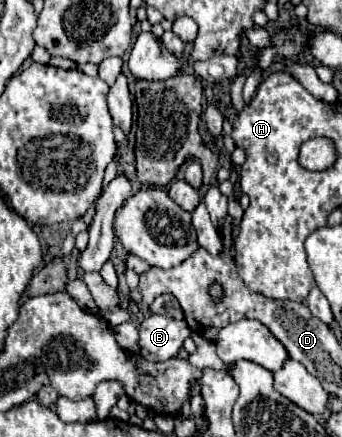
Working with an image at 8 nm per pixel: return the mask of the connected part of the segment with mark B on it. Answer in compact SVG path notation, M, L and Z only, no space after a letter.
M151 315L139 325L139 355L153 363L167 361L177 355L189 333L191 329L185 321Z

